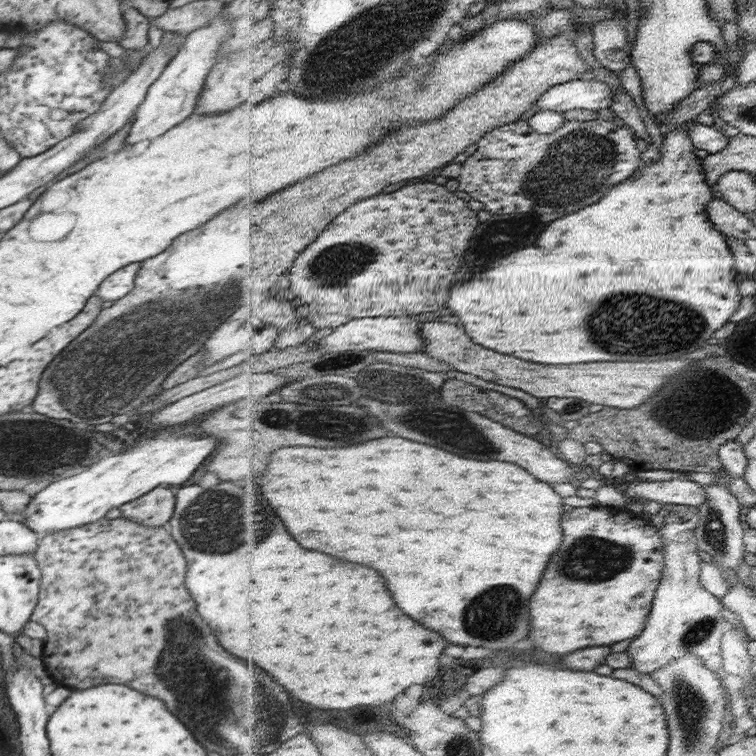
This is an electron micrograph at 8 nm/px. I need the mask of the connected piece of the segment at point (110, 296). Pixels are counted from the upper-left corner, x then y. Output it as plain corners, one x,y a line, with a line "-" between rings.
131,263
107,276
99,284
95,295
100,296
103,302
120,300
128,295
133,291
133,284
140,266
140,263

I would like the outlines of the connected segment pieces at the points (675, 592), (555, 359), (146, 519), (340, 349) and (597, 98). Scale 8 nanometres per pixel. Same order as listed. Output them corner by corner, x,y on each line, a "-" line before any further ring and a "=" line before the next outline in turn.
674,505
661,528
667,547
666,573
656,593
647,628
628,648
635,662
631,667
640,672
654,674
686,655
700,657
705,667
716,672
724,666
721,638
728,622
723,617
722,600
700,582
700,556
696,554
695,535
698,510
697,506
=
691,118
688,123
669,132
664,138
664,145
659,149
661,159
655,163
644,165
643,171
615,186
608,198
600,200
598,204
584,208
572,216
560,218
556,224
552,222
548,230
540,236
540,240
520,252
502,258
498,266
492,266
484,274
476,274
470,282
456,286
452,290
450,308
458,314
464,328
476,342
484,346
492,346
504,354
516,354
518,358
544,362
544,364
580,364
580,362
616,362
616,360
632,360
632,362
652,362
652,360
668,360
674,356
686,356
688,352
698,350
702,344
710,340
710,336
720,330
728,318
734,314
736,306
740,304
742,295
738,292
738,284
734,282
734,258
730,244
726,244
724,236
714,228
711,217
706,214
706,204
717,196
716,186
707,182
707,173
703,162
694,153
695,145
691,141
689,126
698,123
=
168,486
156,487
119,509
124,518
149,527
162,527
175,512
175,493
=
408,316
357,318
353,321
343,322
331,335
321,339
319,341
319,349
326,352
326,356
353,351
360,351
365,354
370,350
399,353
420,352
425,350
426,344
423,326
424,323
=
594,78
593,80
576,79
572,82
565,82
550,89
540,100
538,108
541,110
557,110
567,113
571,110
586,108
590,110
612,109
614,104
614,91
611,84

